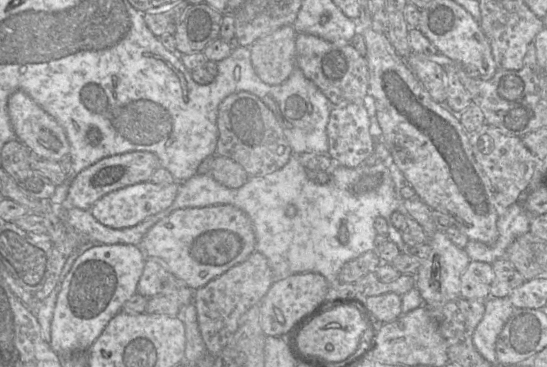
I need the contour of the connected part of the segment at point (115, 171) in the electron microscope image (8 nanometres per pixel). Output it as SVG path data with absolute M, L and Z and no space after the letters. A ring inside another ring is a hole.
M132 151L103 158L76 175L69 186L66 204L81 210L90 210L99 199L113 191L149 181L158 168L158 157L147 151Z

